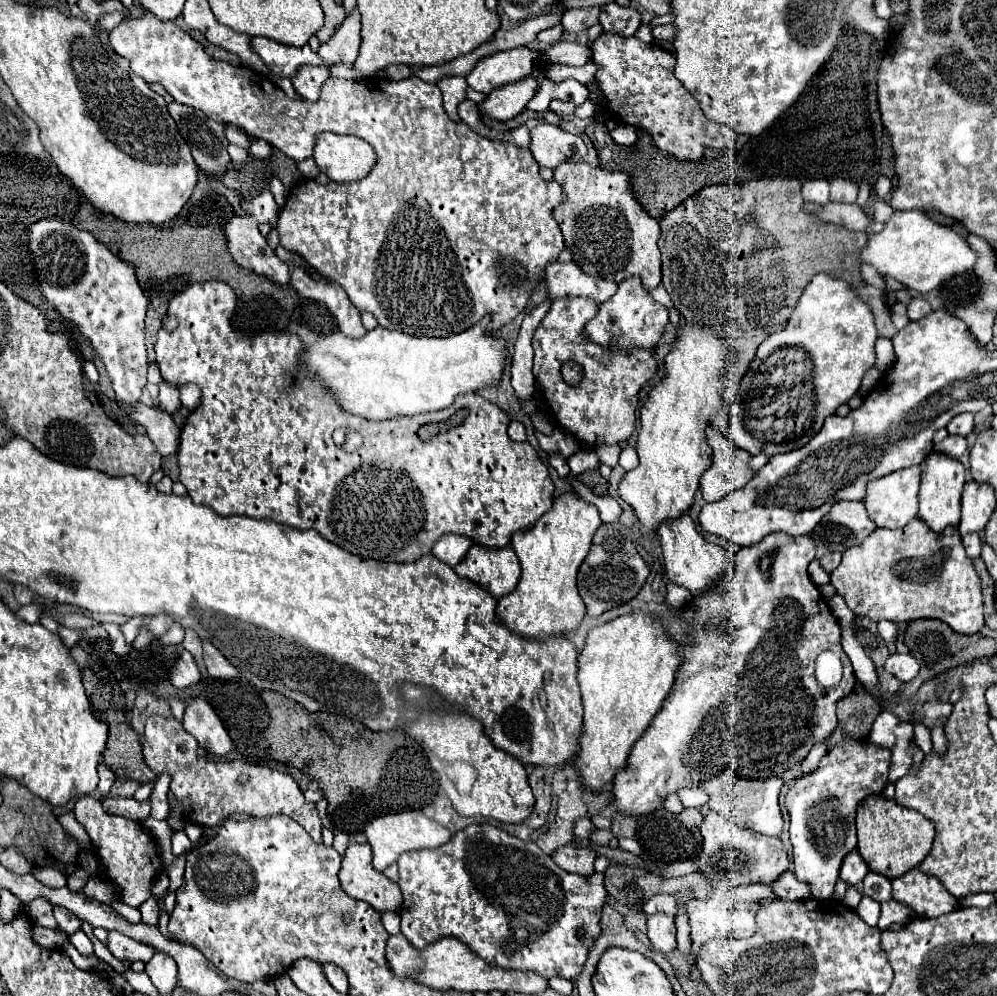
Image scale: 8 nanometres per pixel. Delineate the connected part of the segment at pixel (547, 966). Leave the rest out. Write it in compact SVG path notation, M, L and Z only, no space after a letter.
M471 824L453 834L447 844L433 850L405 852L397 866L397 884L403 892L403 906L399 910L401 934L417 946L417 950L423 950L423 946L437 942L443 936L453 936L489 964L535 970L545 978L563 976L573 980L579 976L579 970L583 970L591 942L601 930L599 922L603 906L607 904L603 874L595 872L589 878L569 874L557 868L551 856L535 846L535 842L519 840L491 824Z

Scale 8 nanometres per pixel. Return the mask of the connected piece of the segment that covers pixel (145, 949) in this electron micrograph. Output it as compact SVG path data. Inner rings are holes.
M109 932L109 940L107 940L107 948L111 950L111 954L119 960L127 960L127 962L147 962L151 958L151 954L155 954L155 950L147 944L141 944L133 938L127 938L119 932Z

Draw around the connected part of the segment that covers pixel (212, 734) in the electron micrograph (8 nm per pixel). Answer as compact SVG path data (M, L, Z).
M193 698L187 702L185 716L183 716L183 728L191 736L195 736L201 748L205 748L211 754L225 756L233 748L233 742L223 722L215 714L215 710L209 706L209 702L205 702L203 698Z

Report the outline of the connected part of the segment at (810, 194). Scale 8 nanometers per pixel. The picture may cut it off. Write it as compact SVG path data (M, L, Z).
M823 178L805 180L803 182L803 200L815 202L815 204L829 202L829 182L823 180Z

